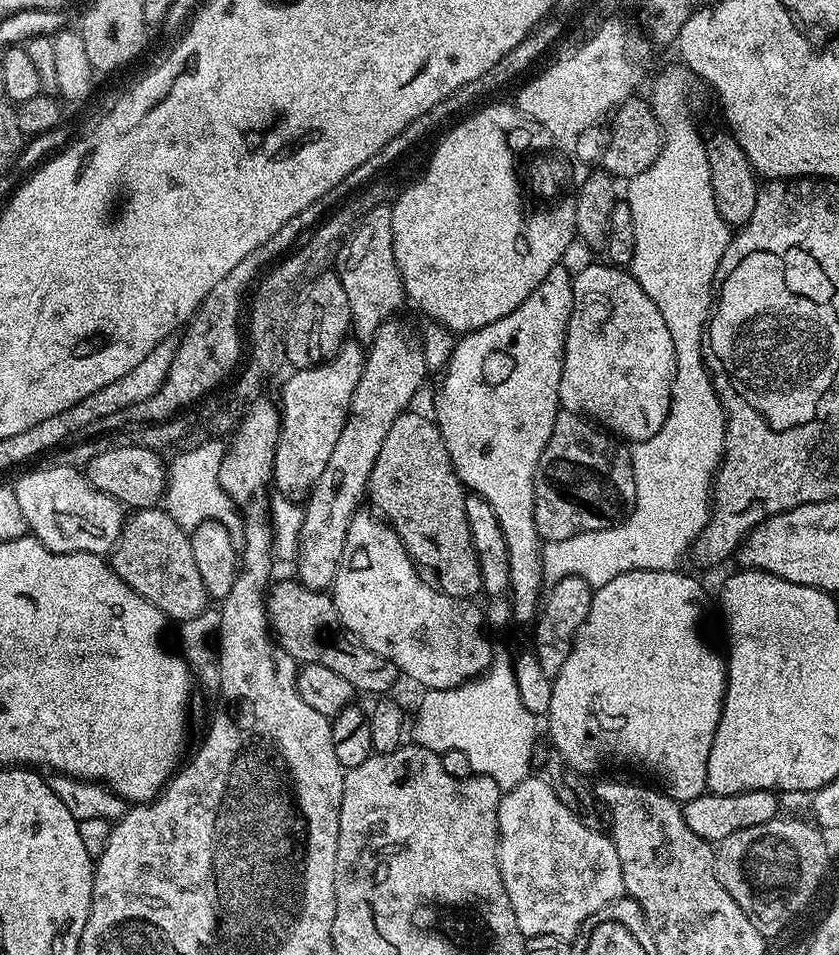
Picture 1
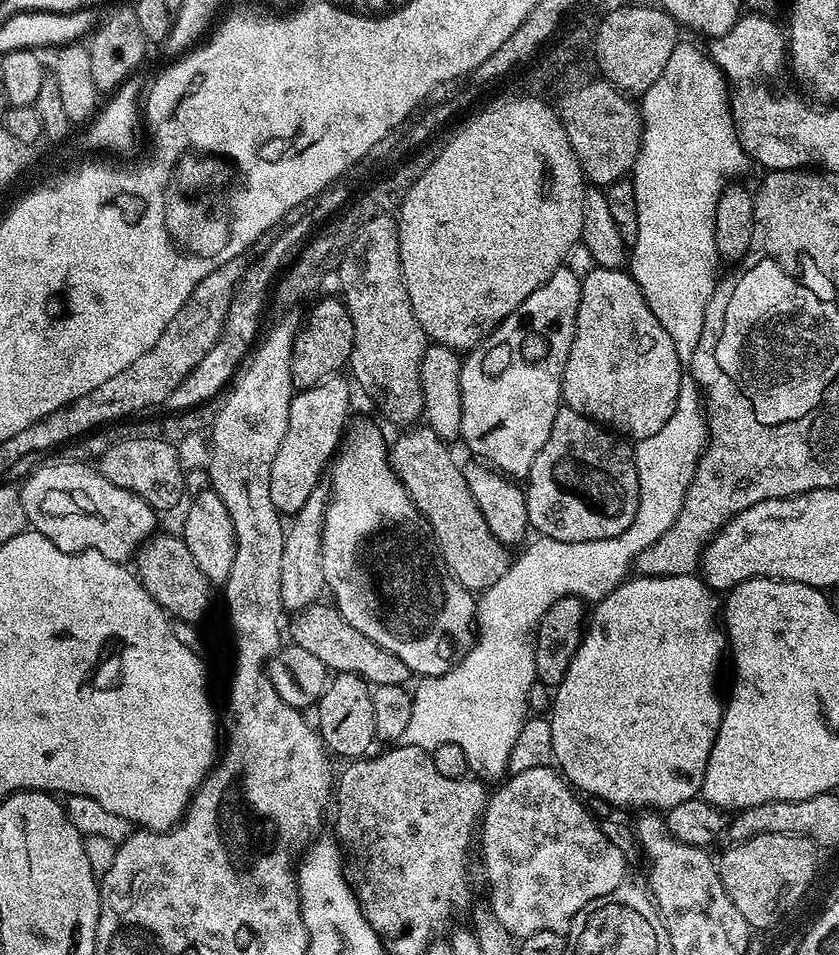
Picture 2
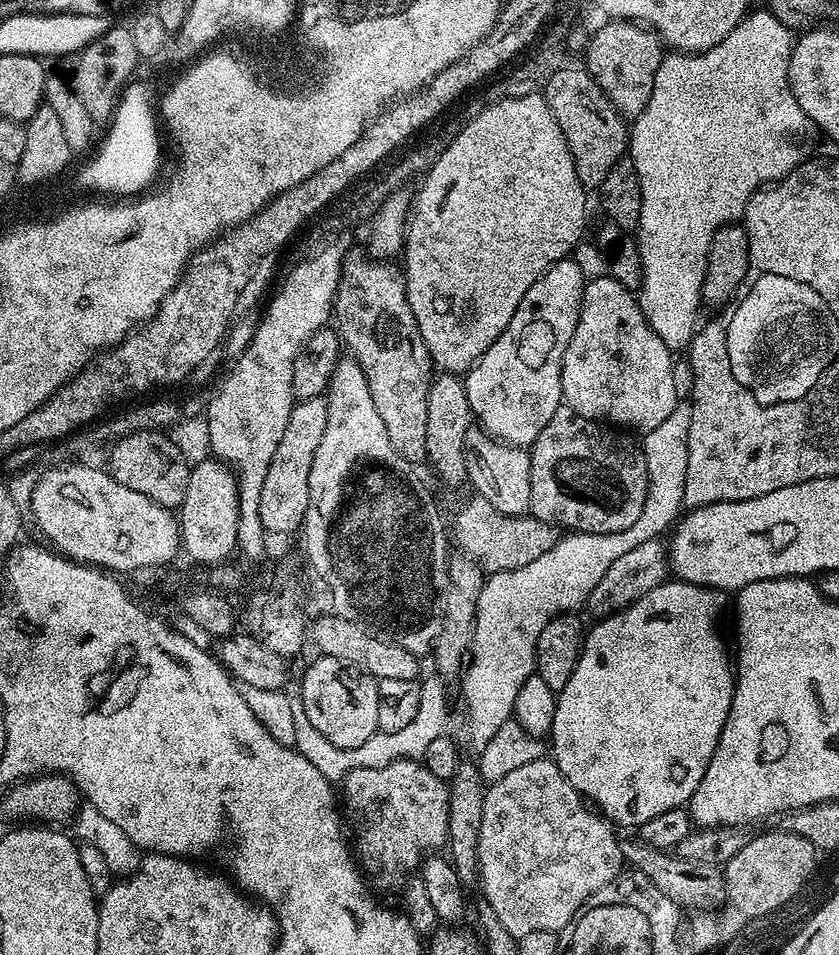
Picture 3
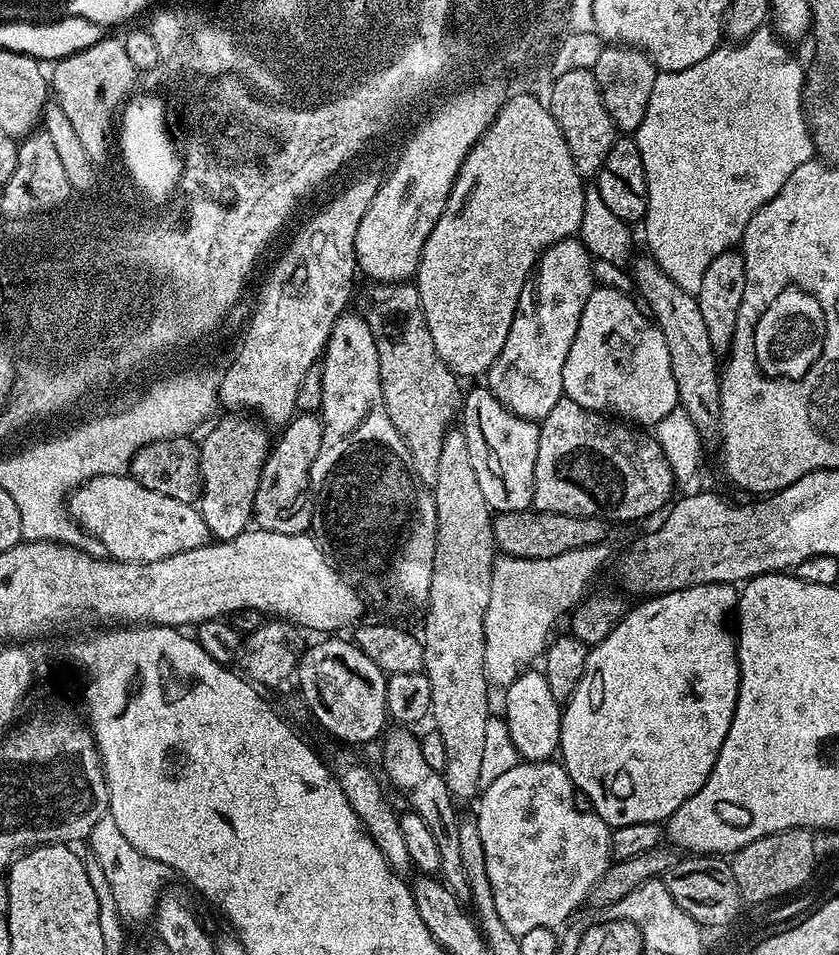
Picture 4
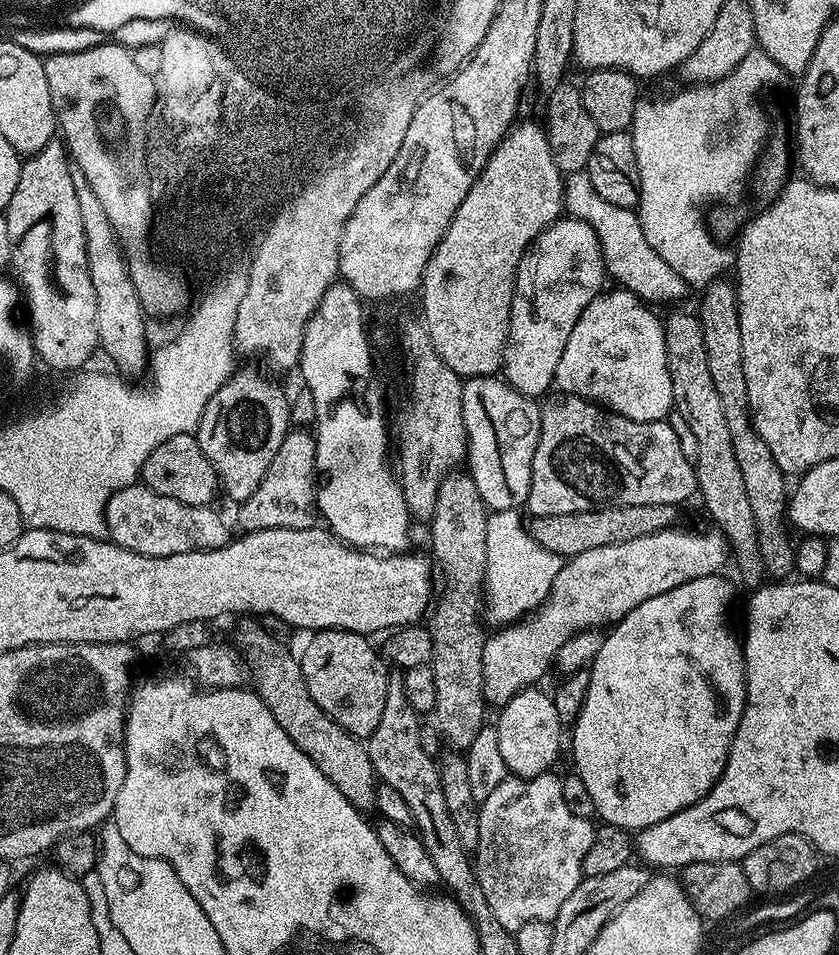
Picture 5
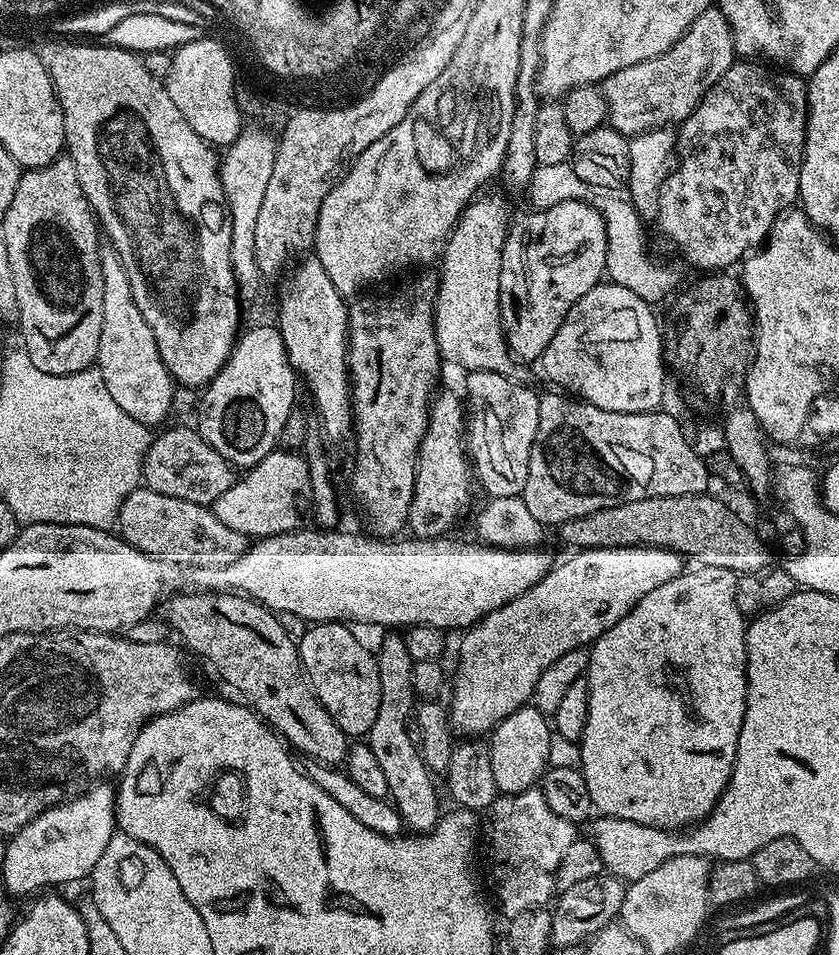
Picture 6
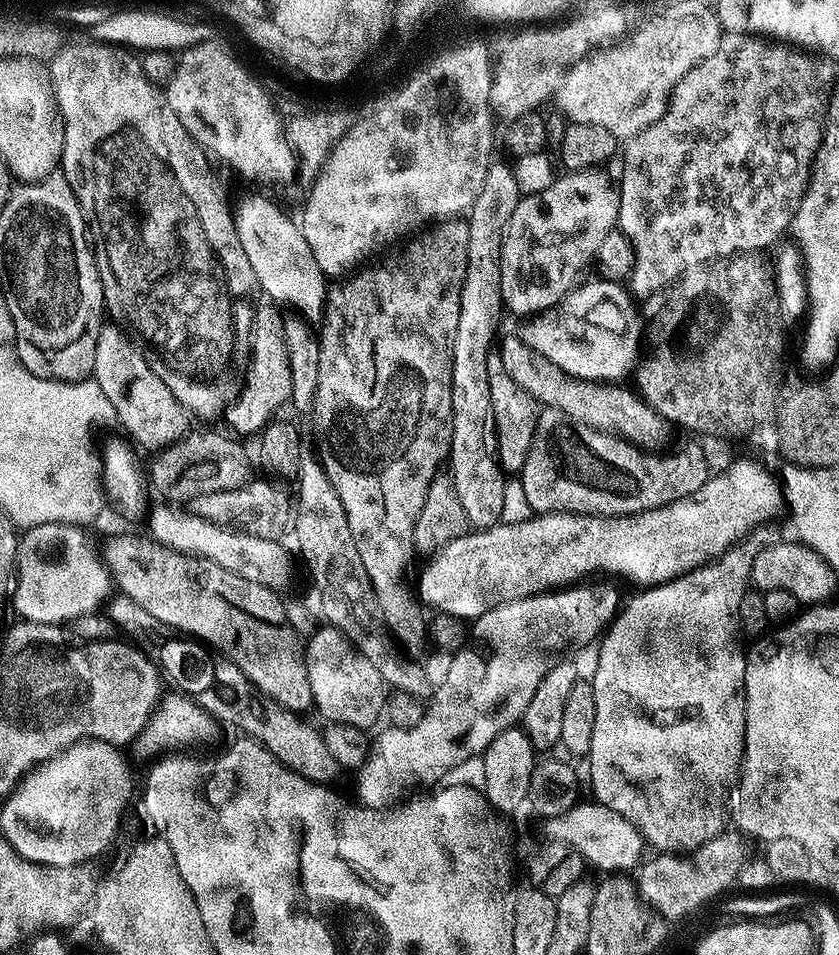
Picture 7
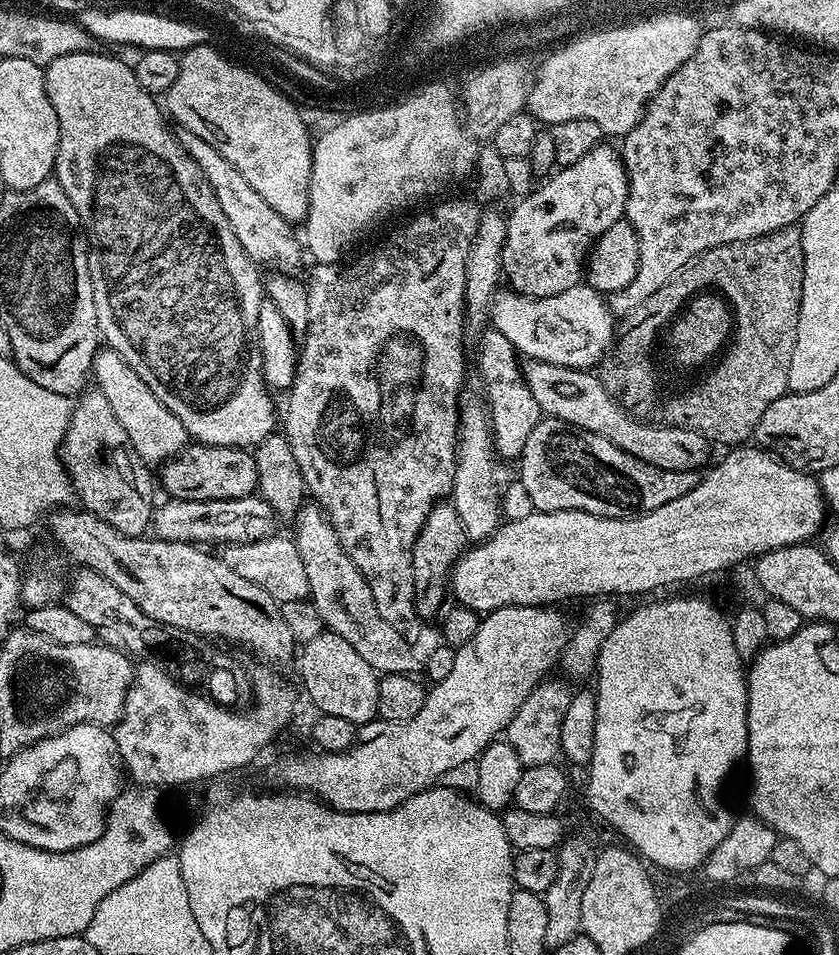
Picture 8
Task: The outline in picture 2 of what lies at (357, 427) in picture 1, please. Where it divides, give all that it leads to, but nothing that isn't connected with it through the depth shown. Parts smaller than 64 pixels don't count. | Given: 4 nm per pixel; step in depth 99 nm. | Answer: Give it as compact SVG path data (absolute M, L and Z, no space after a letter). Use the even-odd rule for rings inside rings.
M321 486L313 490L310 498L306 498L306 506L290 517L284 534L282 546L282 584L280 586L280 607L295 614L301 608L309 608L311 604L325 595L326 585L322 574L322 526L330 495L327 487Z

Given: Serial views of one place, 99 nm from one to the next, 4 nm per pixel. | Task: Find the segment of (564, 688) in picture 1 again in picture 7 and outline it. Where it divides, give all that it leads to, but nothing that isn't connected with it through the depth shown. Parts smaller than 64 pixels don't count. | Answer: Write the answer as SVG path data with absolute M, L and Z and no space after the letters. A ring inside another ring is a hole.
M733 546L728 551L723 552L716 559L708 564L702 565L701 568L696 568L692 572L688 572L685 576L679 576L673 580L667 580L665 584L654 584L645 587L632 601L625 603L621 607L617 617L611 624L607 625L606 631L603 633L602 639L599 641L600 653L596 656L596 673L590 676L590 683L594 690L594 734L590 738L590 750L586 757L588 763L588 776L592 779L592 792L594 795L595 803L604 804L610 810L617 812L626 818L626 822L630 822L634 827L641 832L644 836L644 843L649 849L655 850L660 854L691 854L696 848L701 848L706 842L710 842L726 828L726 817L730 812L730 793L737 783L740 774L740 763L744 761L744 735L746 734L746 710L744 709L744 679L746 678L746 648L745 645L740 645L740 636L742 637L742 629L738 619L740 615L740 604L743 602L745 596L750 592L750 581L752 579L752 561L746 556L740 556L741 549ZM704 603L708 604L724 604L721 608L704 608Z

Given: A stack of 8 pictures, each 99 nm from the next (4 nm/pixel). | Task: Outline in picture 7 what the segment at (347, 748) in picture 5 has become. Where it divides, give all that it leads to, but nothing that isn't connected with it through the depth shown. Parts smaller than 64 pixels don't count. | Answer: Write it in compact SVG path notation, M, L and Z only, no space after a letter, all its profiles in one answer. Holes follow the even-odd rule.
M112 536L105 542L104 548L102 544L102 559L108 565L115 587L123 595L134 598L134 602L138 602L150 618L162 622L169 630L176 631L177 628L180 631L177 633L207 644L219 655L234 662L234 666L246 674L253 688L271 703L280 704L285 711L295 714L304 714L307 708L311 709L310 678L306 678L302 640L286 622L281 597L276 597L279 595L264 584L250 582L246 578L238 578L238 574L230 574L230 570L222 570L218 562L175 552L141 536Z

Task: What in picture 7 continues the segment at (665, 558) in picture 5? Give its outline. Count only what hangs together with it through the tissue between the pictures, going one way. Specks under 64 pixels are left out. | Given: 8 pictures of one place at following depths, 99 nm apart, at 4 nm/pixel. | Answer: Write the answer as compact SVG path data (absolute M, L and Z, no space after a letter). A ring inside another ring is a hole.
M576 582L550 592L540 592L536 596L518 598L514 602L494 606L494 610L486 610L486 614L471 621L470 635L462 647L452 653L446 682L433 691L424 709L422 722L409 728L385 727L385 732L377 740L375 737L371 741L368 756L354 772L356 796L360 799L357 801L363 807L381 810L399 805L412 794L407 792L424 788L427 784L439 785L443 775L453 766L471 756L483 754L504 728L519 725L523 721L526 706L530 706L530 698L534 698L534 690L538 690L538 682L542 682L544 675L560 663L567 653L564 651L567 648L580 648L592 639L595 641L606 626L616 619L622 599L619 590L612 585L615 583L592 583L596 582Z

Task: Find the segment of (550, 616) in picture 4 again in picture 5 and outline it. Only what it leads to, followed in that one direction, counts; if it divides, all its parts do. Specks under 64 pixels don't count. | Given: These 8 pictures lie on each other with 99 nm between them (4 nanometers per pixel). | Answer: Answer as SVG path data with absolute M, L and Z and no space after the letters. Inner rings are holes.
M517 509L502 510L501 512L492 512L486 522L486 566L484 567L484 588L486 589L486 620L492 623L492 626L503 626L506 624L514 624L518 620L523 620L528 613L533 612L536 607L542 603L550 594L550 586L554 586L554 580L558 578L558 572L562 570L565 557L554 554L550 550L546 550L542 546L538 546L538 542L534 542L534 538L529 534L527 527L523 523L516 524Z

